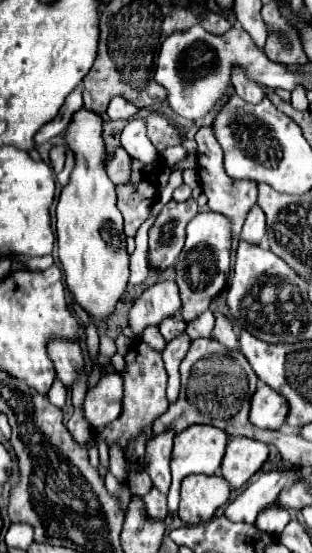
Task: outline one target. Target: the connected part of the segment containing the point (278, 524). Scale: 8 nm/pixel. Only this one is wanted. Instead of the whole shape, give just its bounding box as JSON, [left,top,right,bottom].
[255,507,291,537]

